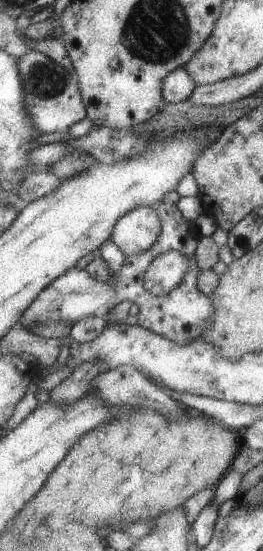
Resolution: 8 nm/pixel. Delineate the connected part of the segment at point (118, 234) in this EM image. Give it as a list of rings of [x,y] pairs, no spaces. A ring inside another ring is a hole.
[[[140,206],[120,218],[113,233],[119,249],[127,256],[143,254],[160,239],[162,224],[156,206]]]

